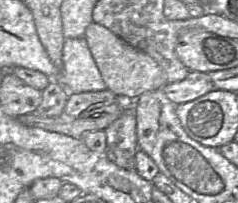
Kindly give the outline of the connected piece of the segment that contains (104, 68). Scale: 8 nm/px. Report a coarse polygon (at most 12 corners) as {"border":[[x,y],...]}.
{"border":[[108,28],[84,33],[107,89],[132,106],[162,67]]}

